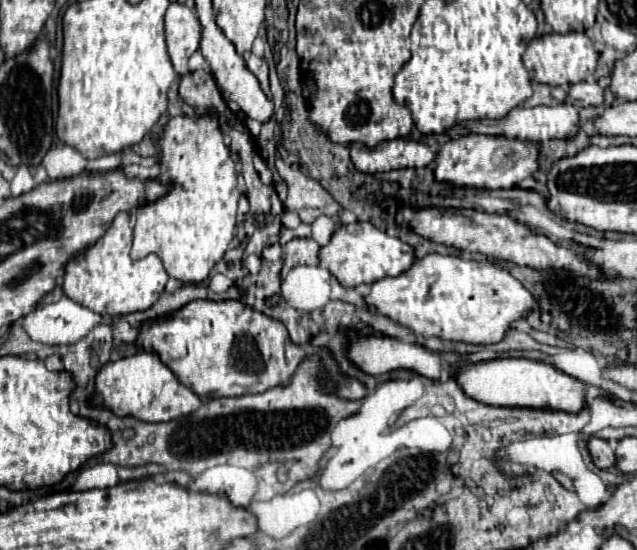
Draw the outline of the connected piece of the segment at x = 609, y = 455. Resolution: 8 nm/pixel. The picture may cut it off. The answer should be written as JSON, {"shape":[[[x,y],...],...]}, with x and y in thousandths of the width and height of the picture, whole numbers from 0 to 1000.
{"shape":[[[926,796],[923,800],[923,818],[926,818],[926,829],[929,829],[929,836],[939,851],[951,855],[951,851],[967,847],[967,825],[964,825],[961,811],[951,800]]]}

